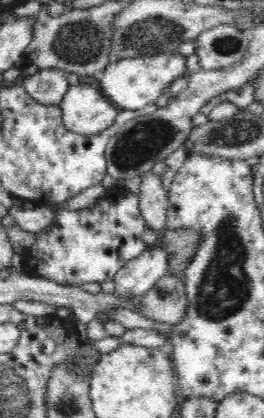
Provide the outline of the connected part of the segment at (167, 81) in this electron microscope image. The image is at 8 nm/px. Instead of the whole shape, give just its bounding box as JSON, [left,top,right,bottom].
[100,52,188,110]

